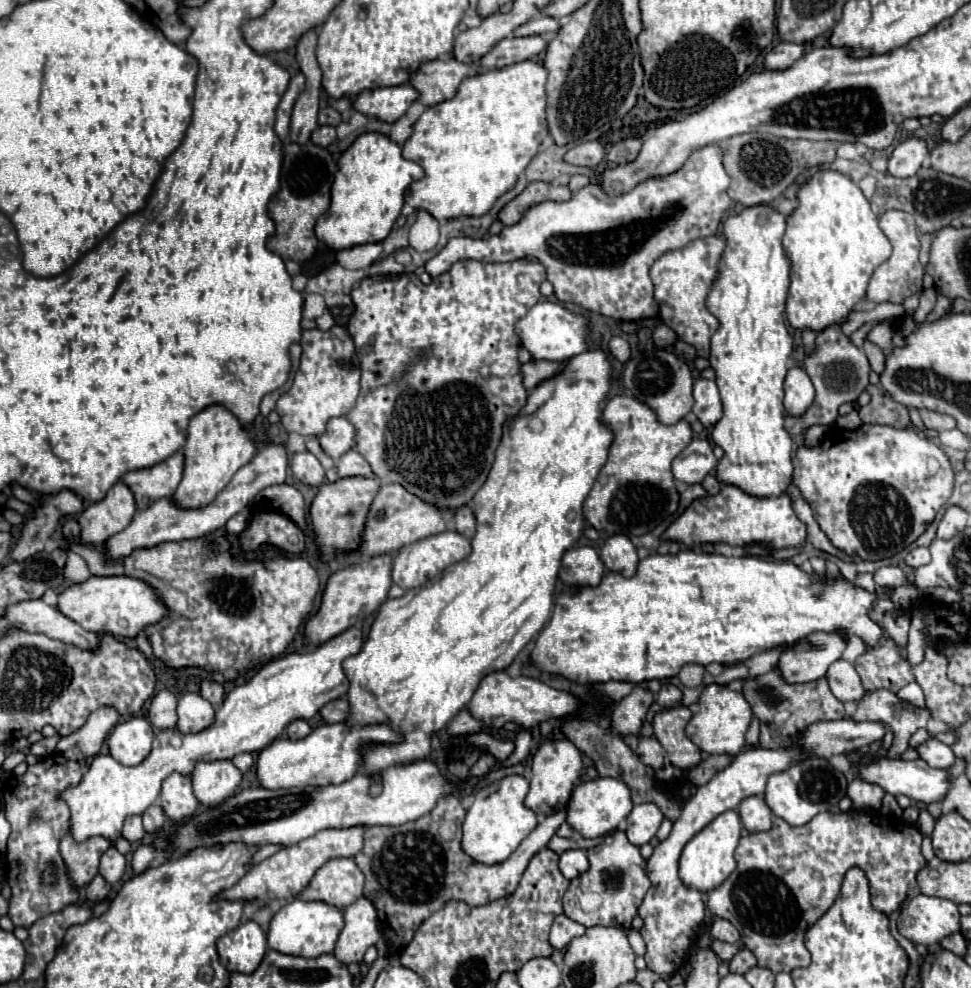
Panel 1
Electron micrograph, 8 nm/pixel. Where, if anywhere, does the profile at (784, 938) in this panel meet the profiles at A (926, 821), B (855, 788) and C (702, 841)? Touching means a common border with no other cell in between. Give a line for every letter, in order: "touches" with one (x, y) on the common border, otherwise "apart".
A: touches (919, 830)
B: touches (862, 810)
C: touches (732, 871)

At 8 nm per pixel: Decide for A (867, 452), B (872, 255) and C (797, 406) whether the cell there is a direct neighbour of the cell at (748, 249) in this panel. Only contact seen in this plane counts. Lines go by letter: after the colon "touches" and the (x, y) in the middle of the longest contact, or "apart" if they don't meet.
A: touches (792, 467)
B: touches (789, 272)
C: touches (783, 385)

